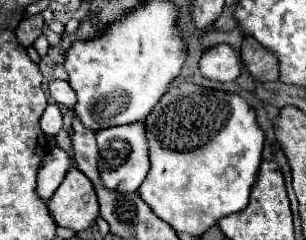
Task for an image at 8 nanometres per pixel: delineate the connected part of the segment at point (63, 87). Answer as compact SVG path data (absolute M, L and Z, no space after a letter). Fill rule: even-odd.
M53 80L49 84L49 92L51 92L51 96L53 96L53 100L57 104L65 104L67 108L73 108L73 104L75 104L75 92L73 92L73 88L67 82Z

